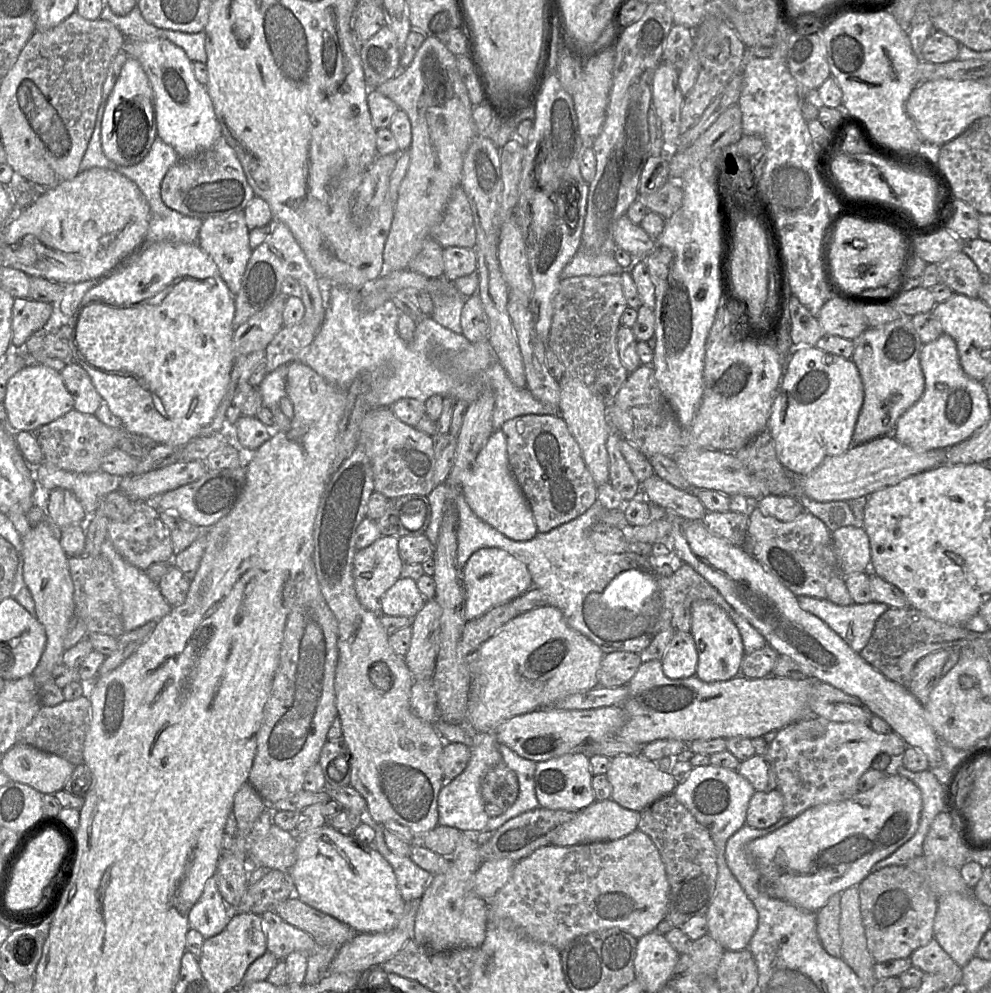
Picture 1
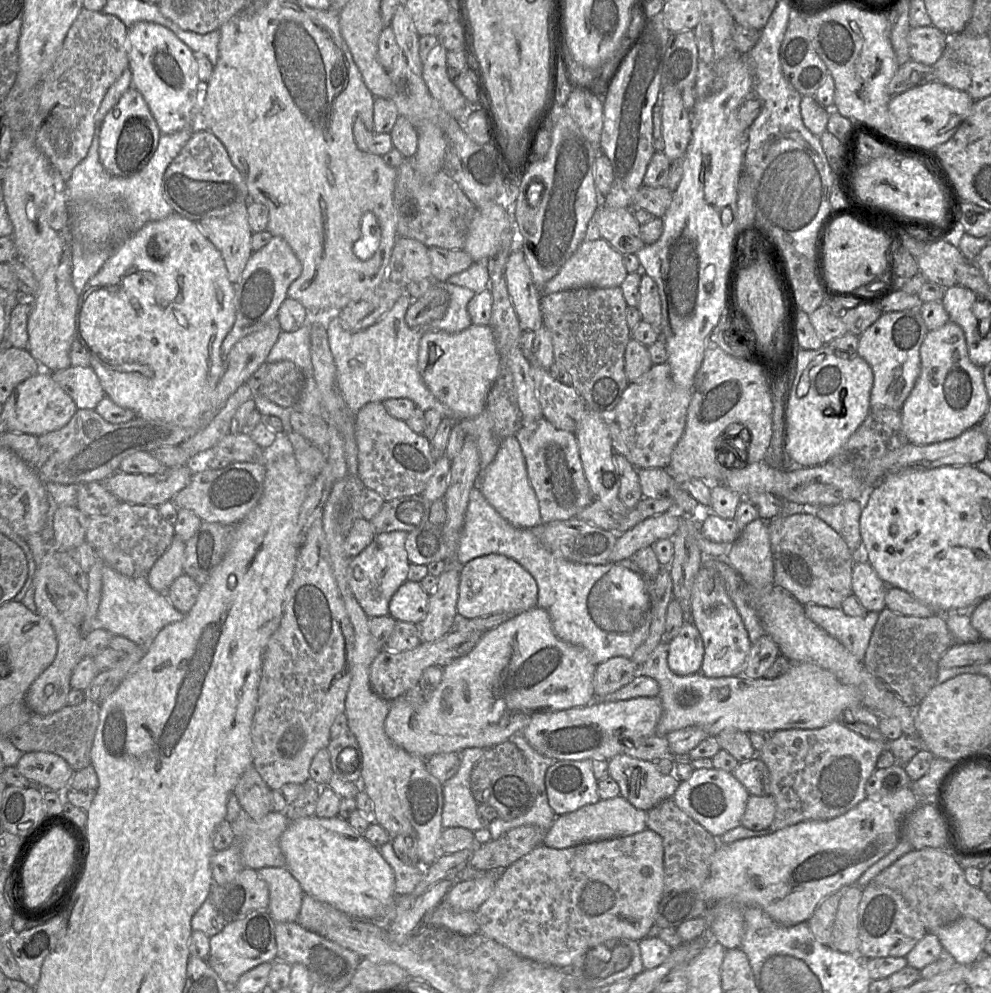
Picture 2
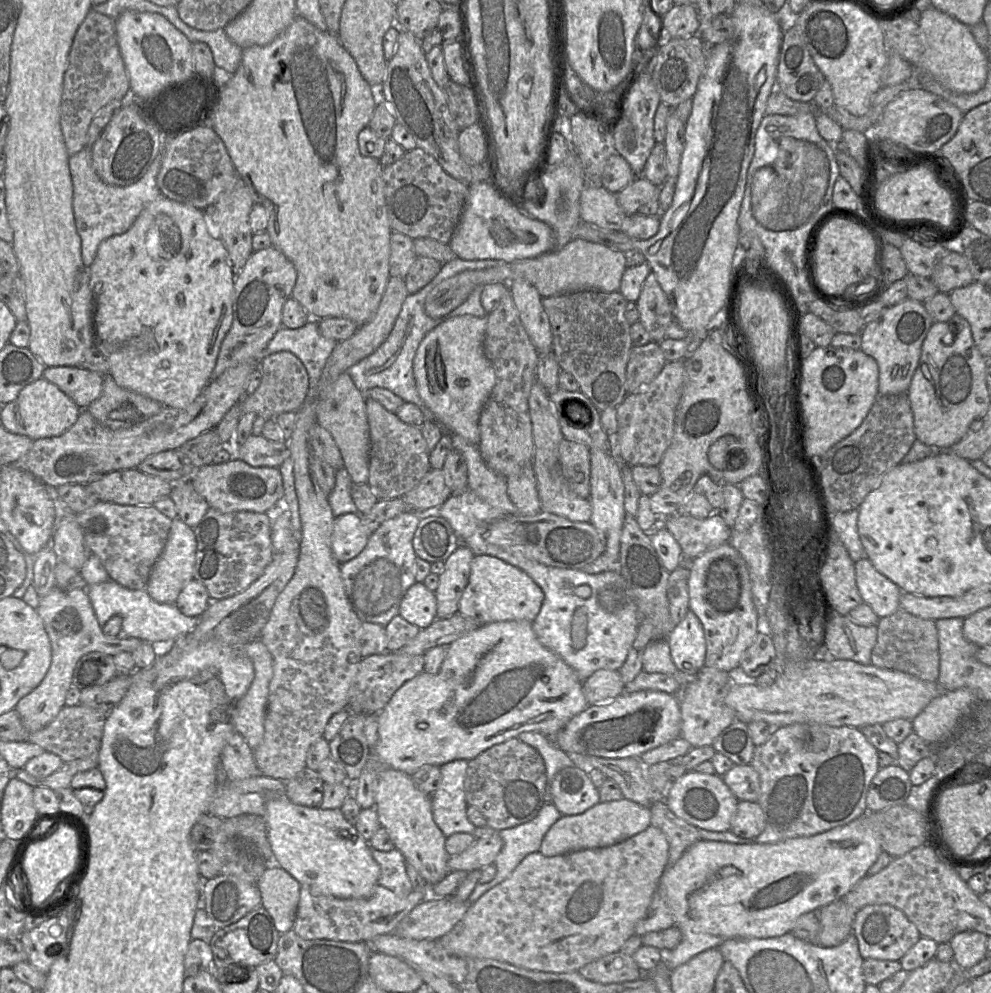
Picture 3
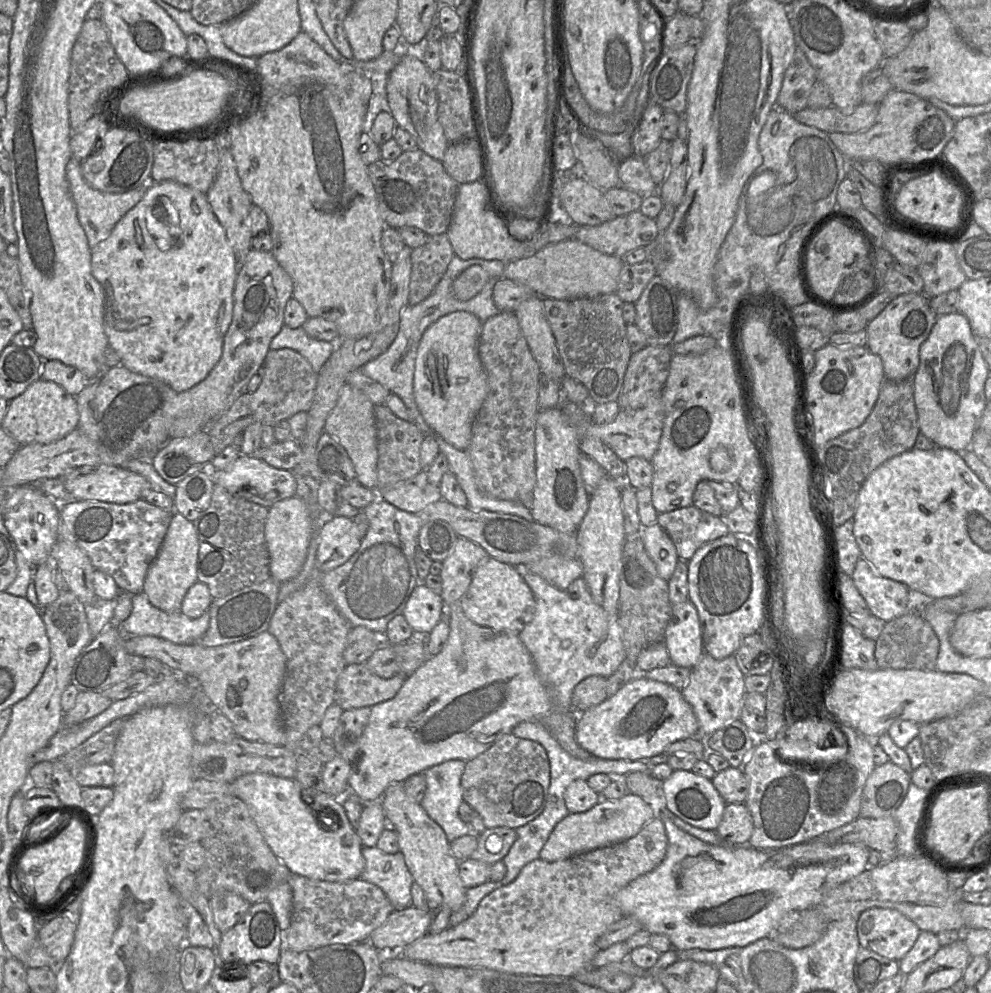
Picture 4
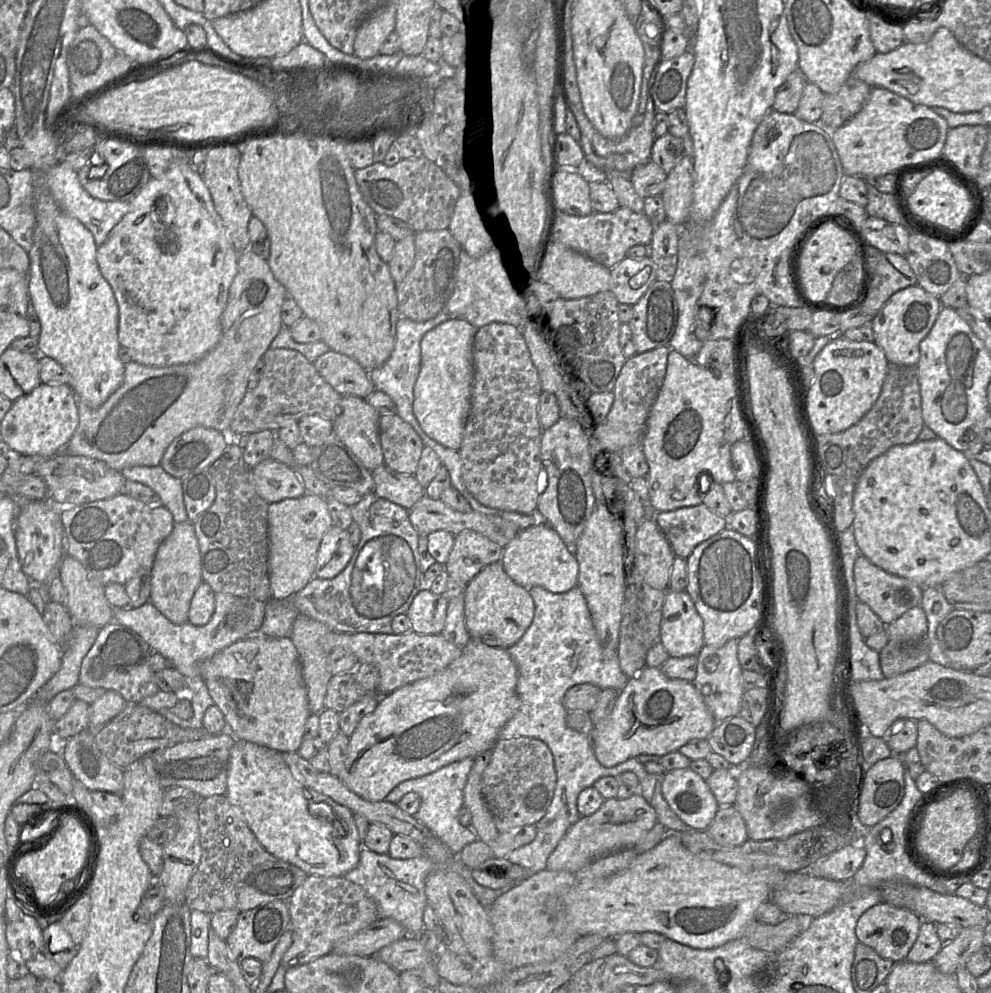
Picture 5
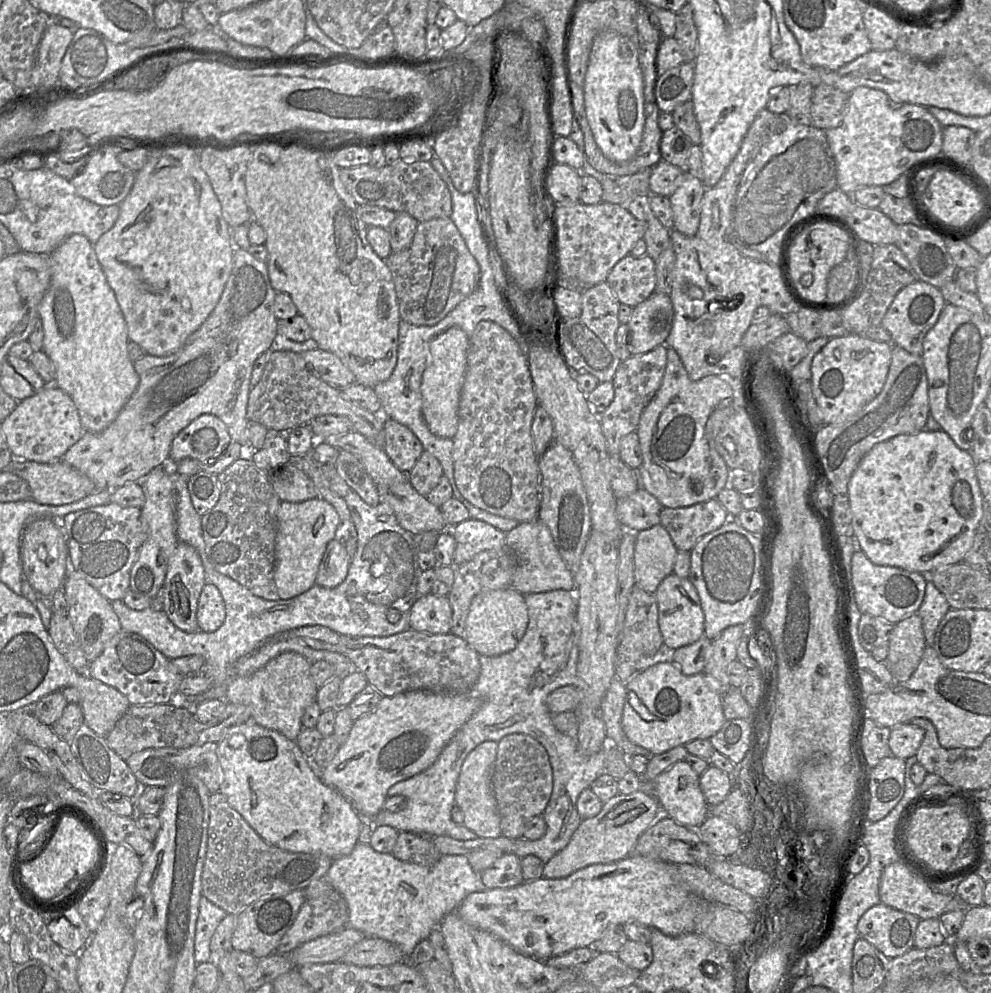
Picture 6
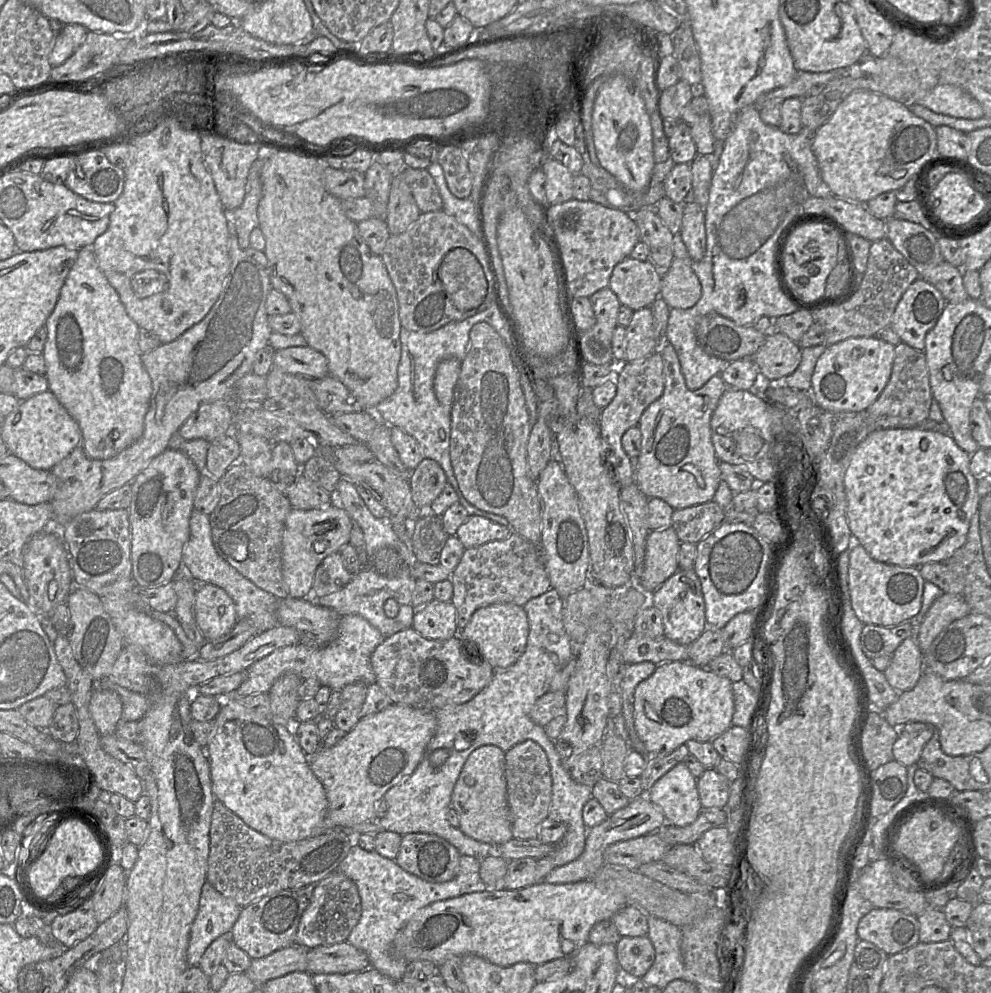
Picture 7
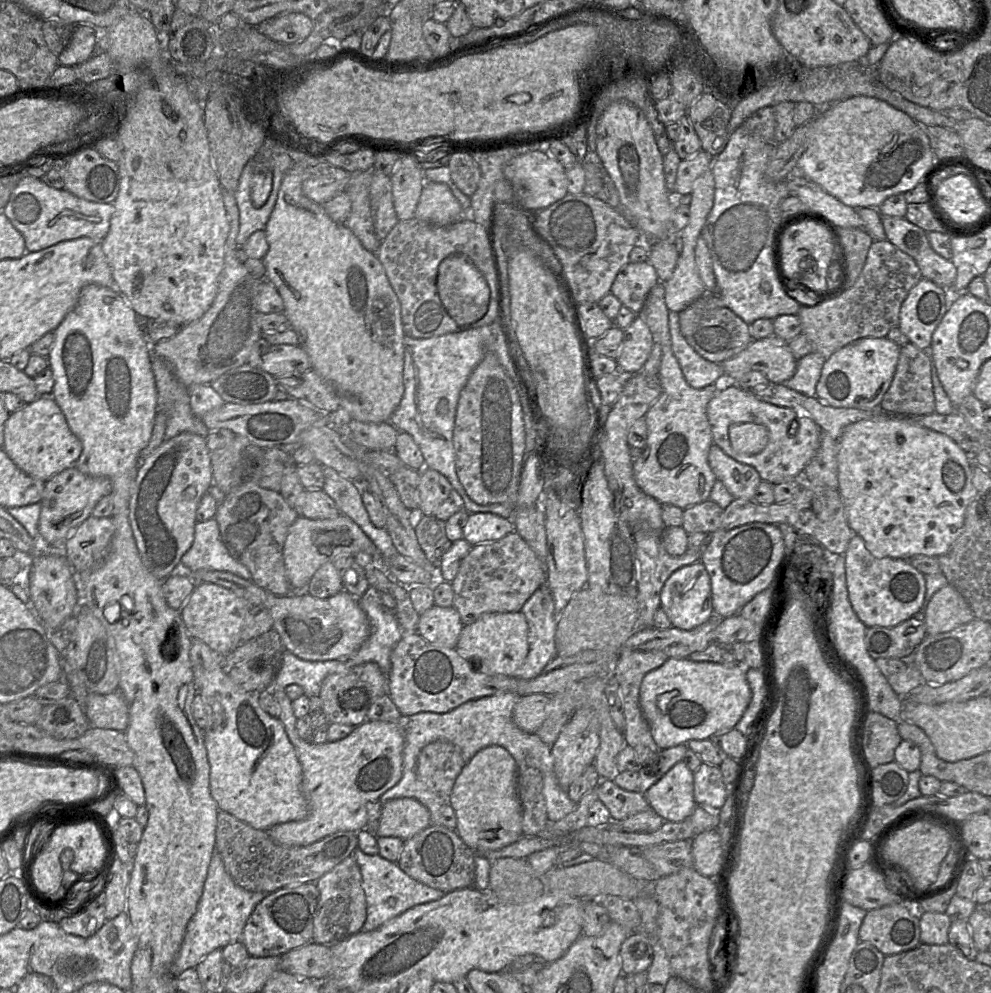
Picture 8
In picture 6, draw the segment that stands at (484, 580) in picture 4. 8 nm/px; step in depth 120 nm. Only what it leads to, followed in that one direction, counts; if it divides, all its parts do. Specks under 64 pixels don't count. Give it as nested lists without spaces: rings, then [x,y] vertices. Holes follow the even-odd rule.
[[[512,587],[478,594],[471,602],[465,621],[464,640],[479,655],[499,656],[515,649],[525,634],[528,612],[524,595]]]

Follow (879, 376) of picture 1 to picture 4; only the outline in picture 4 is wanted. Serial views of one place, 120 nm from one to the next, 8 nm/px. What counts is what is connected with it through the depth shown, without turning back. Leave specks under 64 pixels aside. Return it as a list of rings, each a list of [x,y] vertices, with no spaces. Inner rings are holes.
[[[908,293],[895,297],[876,318],[868,322],[866,347],[881,358],[886,380],[912,378],[919,366],[920,345],[929,336],[936,318],[925,294]]]

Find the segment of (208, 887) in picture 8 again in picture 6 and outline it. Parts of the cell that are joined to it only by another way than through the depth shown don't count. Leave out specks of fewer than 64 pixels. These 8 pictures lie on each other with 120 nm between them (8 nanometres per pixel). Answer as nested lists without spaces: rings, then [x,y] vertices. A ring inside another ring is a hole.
[[[201,896],[195,927],[194,959],[197,964],[211,961],[211,938],[227,912]]]

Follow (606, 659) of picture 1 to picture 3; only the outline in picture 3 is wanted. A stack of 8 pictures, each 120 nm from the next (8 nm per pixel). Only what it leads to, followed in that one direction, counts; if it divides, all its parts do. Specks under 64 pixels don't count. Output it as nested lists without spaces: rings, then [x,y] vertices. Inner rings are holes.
[[[601,669],[583,681],[583,692],[589,705],[595,705],[617,698],[625,686],[618,670]]]

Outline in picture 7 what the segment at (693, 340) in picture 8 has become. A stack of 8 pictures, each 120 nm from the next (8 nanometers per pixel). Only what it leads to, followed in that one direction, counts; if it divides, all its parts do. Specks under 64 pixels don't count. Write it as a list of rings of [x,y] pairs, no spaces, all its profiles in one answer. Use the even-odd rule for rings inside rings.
[[[711,312],[701,318],[696,337],[707,354],[732,362],[750,358],[765,343],[767,336],[754,326],[740,326]]]

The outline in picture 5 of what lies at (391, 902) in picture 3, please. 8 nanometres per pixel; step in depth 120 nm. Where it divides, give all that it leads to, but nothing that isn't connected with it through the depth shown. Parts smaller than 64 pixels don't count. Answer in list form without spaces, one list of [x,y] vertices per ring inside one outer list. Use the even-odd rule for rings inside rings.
[[[308,875],[305,881],[287,900],[292,944],[284,953],[280,965],[290,968],[308,963],[333,951],[336,944],[346,940],[378,920],[377,907],[365,890],[342,877]]]

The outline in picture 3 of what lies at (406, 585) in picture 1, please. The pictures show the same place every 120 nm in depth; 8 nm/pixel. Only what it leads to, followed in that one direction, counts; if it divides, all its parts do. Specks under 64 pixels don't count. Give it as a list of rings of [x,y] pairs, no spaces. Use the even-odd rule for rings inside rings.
[[[414,583],[405,593],[398,615],[420,630],[429,627],[437,619],[435,593],[423,583]]]

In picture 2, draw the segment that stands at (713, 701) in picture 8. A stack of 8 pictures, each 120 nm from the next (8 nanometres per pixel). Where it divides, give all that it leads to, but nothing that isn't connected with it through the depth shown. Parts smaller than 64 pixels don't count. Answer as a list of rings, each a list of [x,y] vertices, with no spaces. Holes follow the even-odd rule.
[[[637,697],[621,701],[600,701],[561,711],[535,713],[522,730],[528,743],[540,754],[555,760],[612,759],[624,754],[624,747],[656,735],[662,714],[658,697]]]

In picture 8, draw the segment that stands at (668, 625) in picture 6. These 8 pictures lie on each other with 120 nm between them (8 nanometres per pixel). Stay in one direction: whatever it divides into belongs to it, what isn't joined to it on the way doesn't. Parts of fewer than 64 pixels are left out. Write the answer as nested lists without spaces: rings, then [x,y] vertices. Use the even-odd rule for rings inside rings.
[[[700,561],[681,567],[670,575],[661,590],[660,608],[666,613],[672,627],[685,631],[692,630],[704,624],[714,615],[710,576]]]

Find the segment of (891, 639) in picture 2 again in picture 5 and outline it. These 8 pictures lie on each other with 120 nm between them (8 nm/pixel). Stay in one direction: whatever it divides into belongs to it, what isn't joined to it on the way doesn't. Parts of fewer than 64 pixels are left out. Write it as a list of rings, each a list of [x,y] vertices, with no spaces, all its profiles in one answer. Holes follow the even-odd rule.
[[[889,639],[879,652],[880,667],[885,678],[892,678],[913,670],[929,661],[925,640],[917,643],[900,643]]]

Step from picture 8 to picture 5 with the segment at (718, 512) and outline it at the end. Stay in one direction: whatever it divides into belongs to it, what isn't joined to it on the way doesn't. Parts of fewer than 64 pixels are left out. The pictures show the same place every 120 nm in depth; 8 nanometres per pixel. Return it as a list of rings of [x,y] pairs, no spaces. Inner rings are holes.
[[[703,503],[658,512],[654,519],[674,554],[687,559],[693,549],[727,527],[727,518],[713,513]]]

